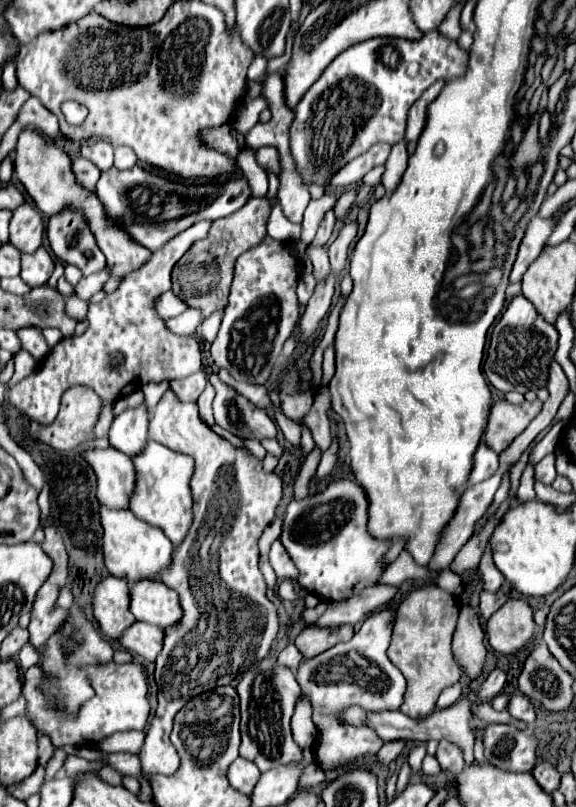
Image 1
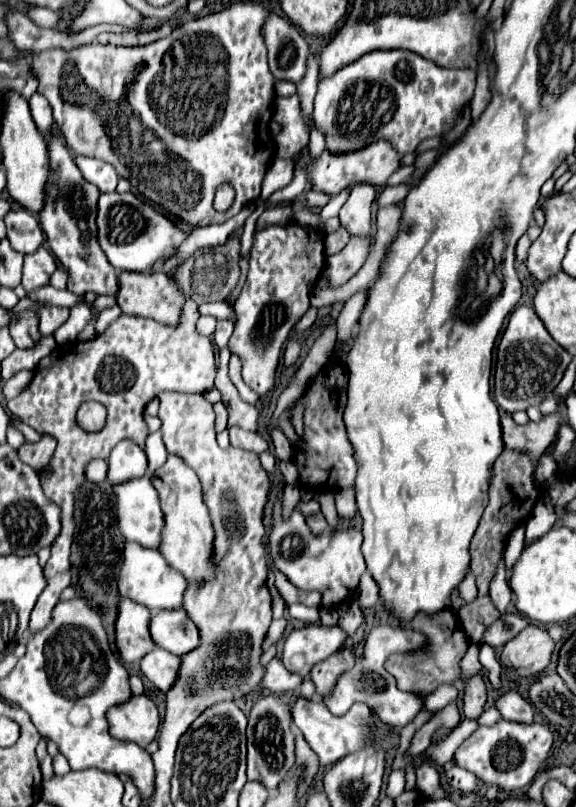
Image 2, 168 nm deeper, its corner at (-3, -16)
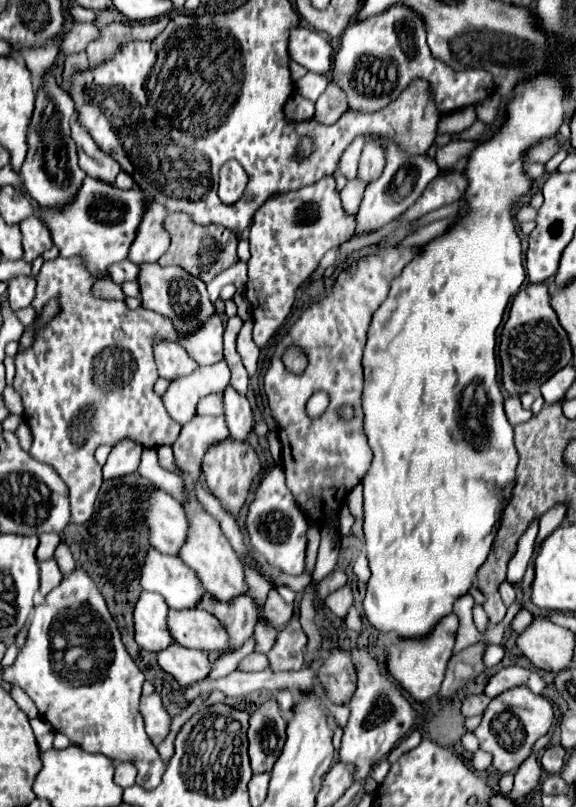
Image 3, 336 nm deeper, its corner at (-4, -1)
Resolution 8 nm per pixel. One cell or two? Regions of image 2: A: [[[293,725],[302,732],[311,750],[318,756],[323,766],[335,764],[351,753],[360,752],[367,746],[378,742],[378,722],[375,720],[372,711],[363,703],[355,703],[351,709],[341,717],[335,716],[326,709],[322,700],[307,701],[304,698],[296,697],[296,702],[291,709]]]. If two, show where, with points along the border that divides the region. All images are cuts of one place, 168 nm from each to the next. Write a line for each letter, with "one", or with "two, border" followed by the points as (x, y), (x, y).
A: one

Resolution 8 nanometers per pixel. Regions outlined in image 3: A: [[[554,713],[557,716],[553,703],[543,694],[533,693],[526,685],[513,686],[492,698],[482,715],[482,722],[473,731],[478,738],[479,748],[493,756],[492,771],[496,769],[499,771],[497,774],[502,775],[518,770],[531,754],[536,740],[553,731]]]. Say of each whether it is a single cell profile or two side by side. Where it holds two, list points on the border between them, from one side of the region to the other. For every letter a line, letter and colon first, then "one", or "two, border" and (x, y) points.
A: one

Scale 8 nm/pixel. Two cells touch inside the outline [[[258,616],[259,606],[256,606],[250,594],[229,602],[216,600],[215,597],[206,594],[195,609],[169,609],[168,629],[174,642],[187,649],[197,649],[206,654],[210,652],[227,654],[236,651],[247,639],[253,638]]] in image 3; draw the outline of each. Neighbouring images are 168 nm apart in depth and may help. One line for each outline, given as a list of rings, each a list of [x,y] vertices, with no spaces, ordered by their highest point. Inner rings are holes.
[[[206,594],[197,608],[212,613],[227,629],[229,649],[225,650],[225,654],[236,651],[247,639],[253,638],[259,606],[256,606],[250,594],[229,602],[216,600],[215,597]]]
[[[169,609],[168,629],[175,643],[206,654],[229,649],[227,629],[220,620],[203,609]]]

